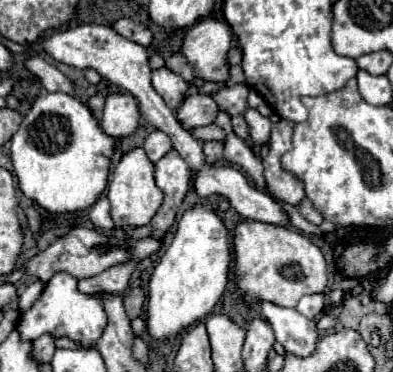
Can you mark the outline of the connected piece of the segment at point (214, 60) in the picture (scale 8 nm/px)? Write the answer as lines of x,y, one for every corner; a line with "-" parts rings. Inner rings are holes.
205,18
189,28
181,50
197,76
213,82
225,82
229,78
229,66
225,60
231,46
233,34
229,26
221,20

